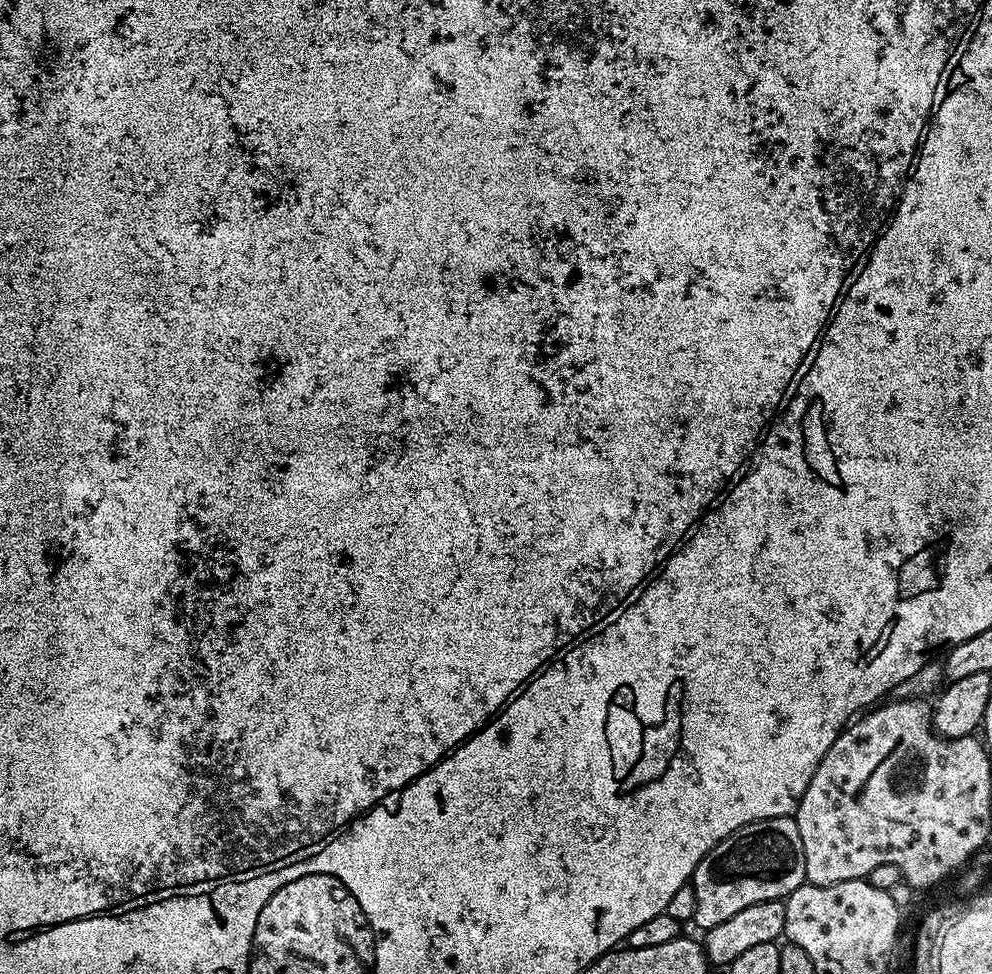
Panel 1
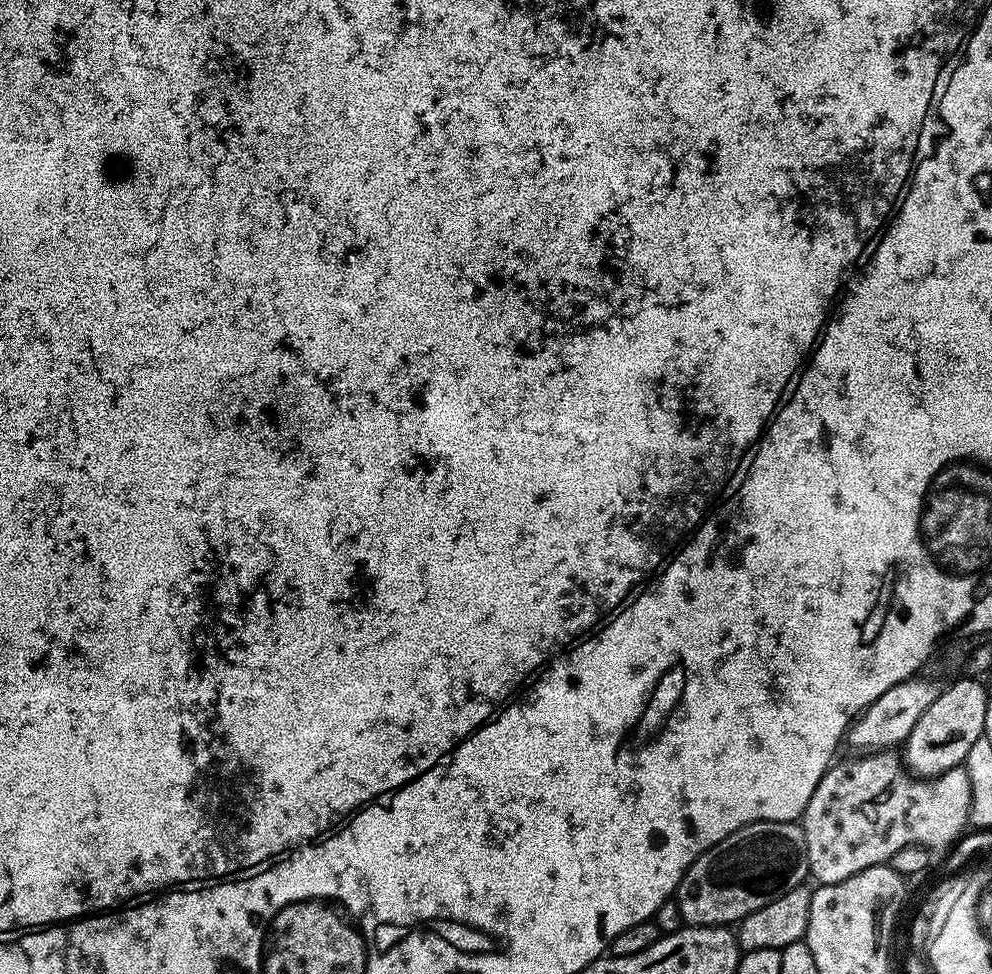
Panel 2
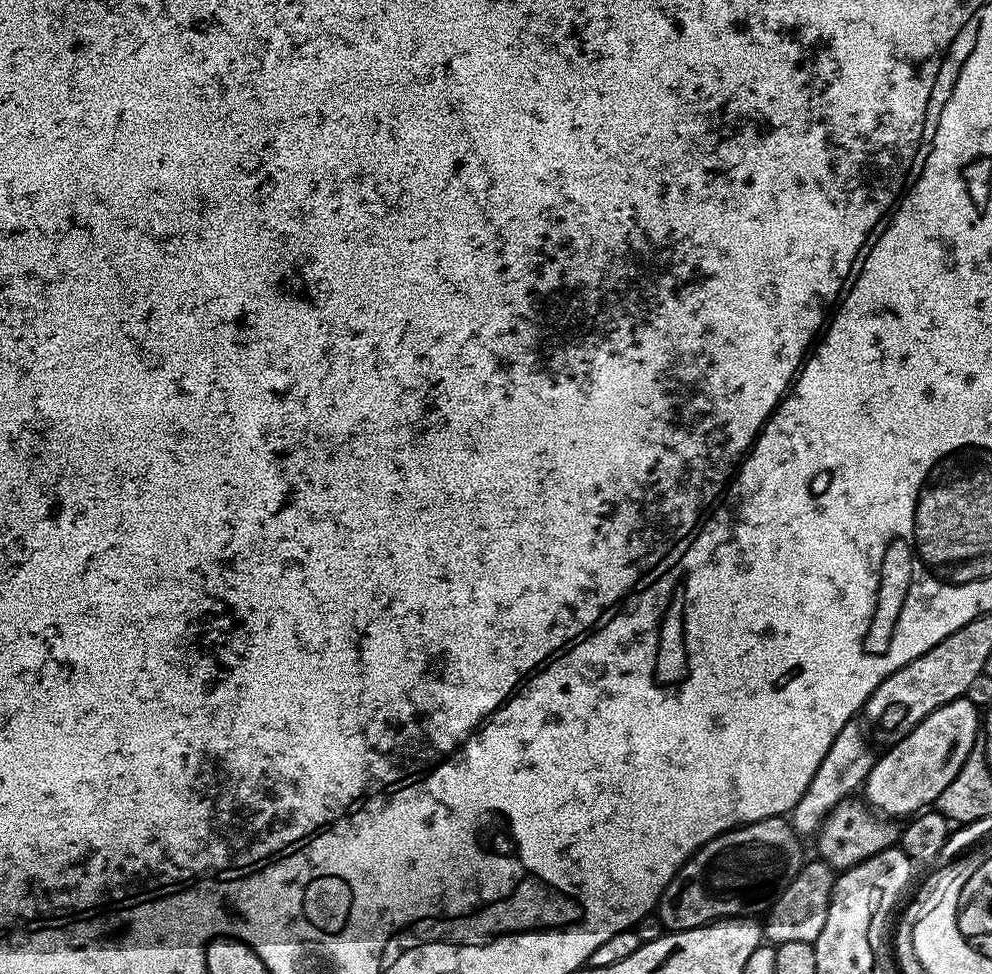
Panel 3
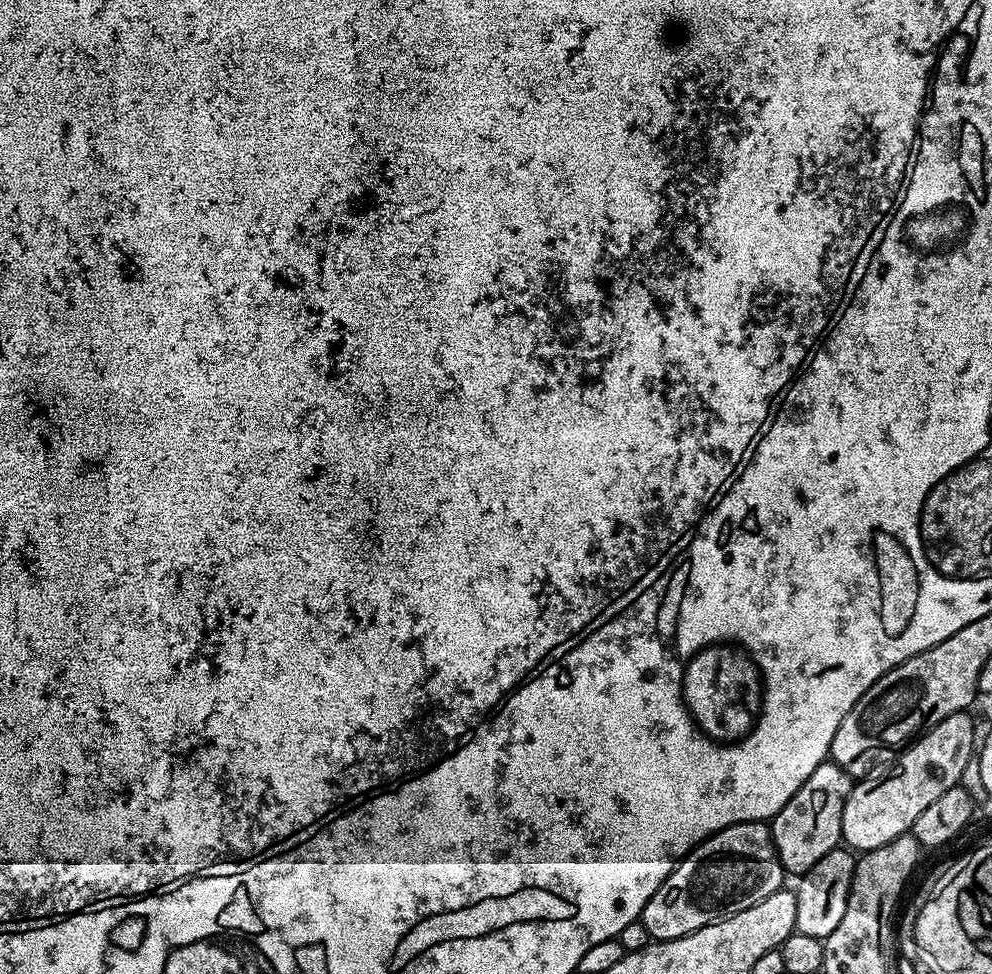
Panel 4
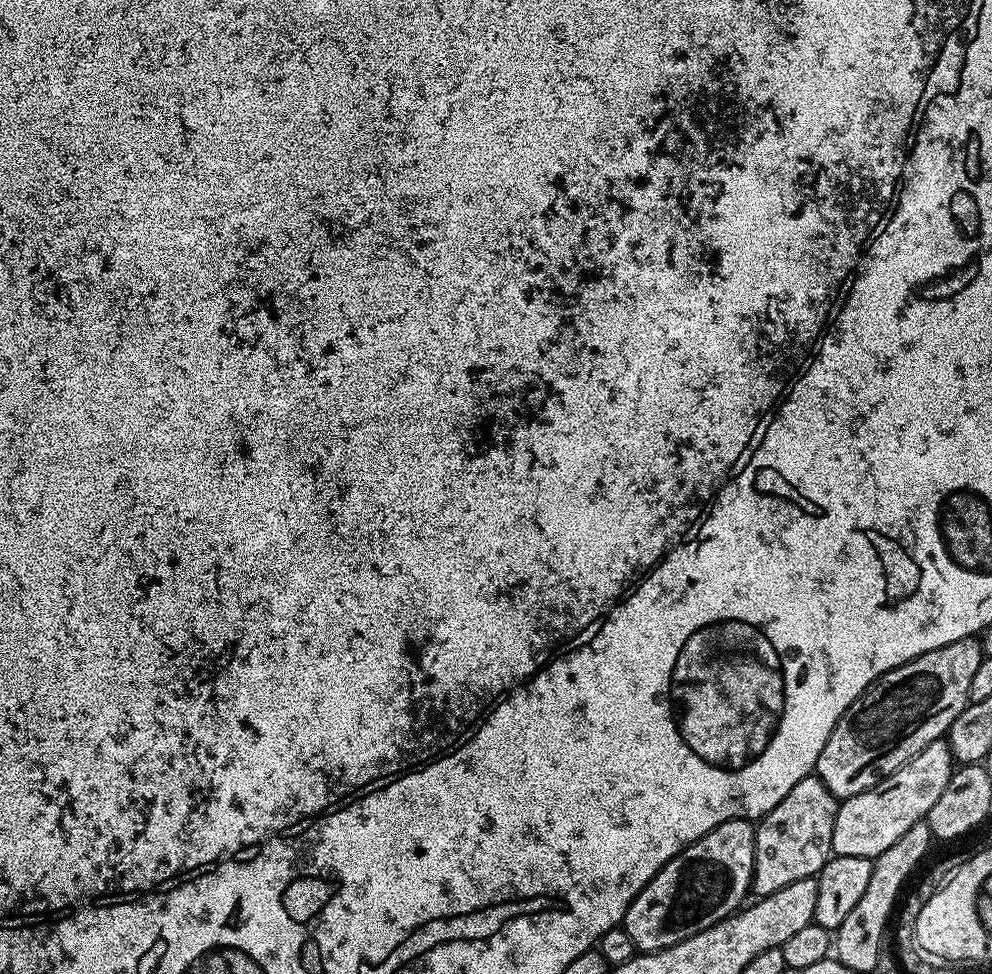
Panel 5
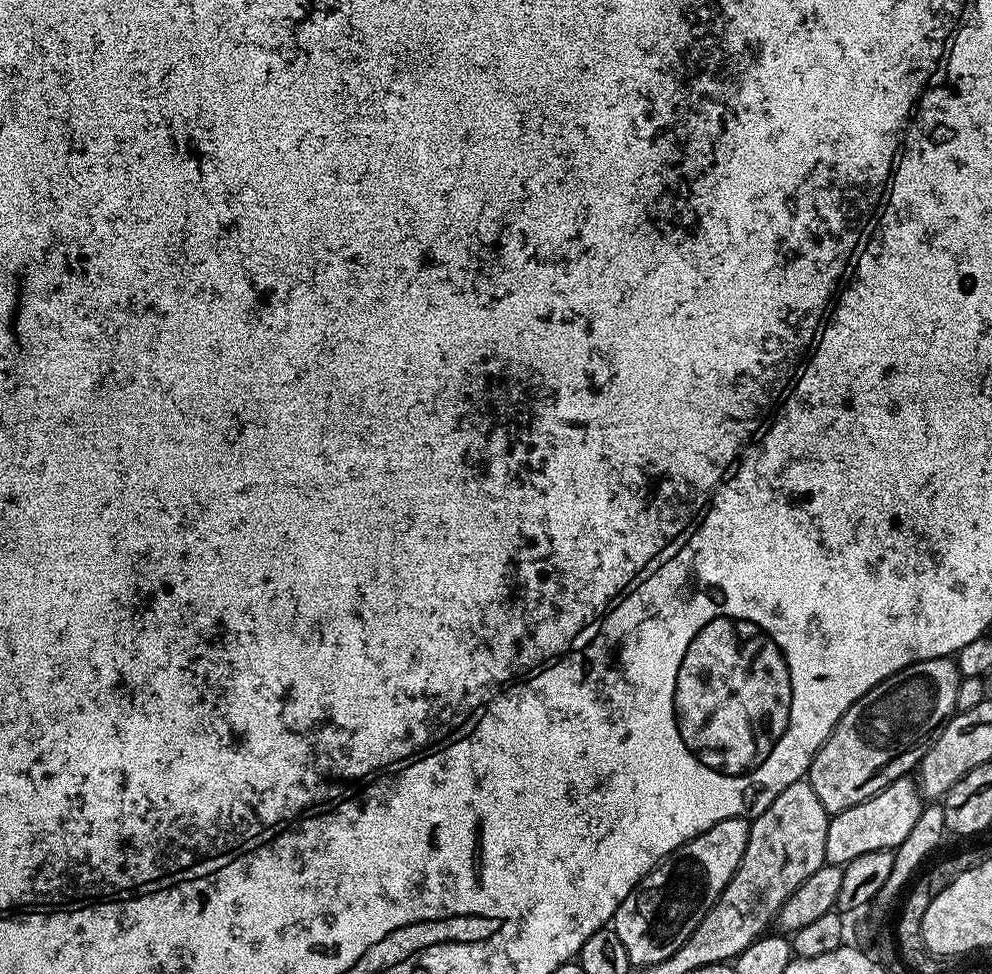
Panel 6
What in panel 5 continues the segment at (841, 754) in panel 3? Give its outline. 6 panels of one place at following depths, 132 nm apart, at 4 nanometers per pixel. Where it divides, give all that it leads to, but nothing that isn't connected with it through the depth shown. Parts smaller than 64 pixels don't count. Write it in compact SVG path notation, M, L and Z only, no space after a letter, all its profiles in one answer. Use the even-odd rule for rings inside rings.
M813 774L802 778L774 810L770 810L755 825L756 857L751 891L757 897L769 896L790 882L807 876L816 876L824 863L833 855L832 835L838 801L834 794Z

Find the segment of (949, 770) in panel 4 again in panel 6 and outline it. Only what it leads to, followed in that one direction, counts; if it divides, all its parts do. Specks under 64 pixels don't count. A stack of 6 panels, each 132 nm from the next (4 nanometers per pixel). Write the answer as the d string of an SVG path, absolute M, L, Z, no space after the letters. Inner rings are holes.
M900 776L878 794L835 813L826 830L825 861L829 864L849 864L858 854L870 854L874 850L894 850L906 842L906 834L918 822L918 814L926 806L915 779Z

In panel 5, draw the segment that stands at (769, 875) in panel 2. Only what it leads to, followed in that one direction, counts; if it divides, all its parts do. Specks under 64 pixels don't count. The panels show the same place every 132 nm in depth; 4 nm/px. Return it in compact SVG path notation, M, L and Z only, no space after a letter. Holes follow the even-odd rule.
M750 820L726 822L710 830L710 834L706 834L688 848L680 849L679 854L670 862L666 862L666 866L662 866L660 873L636 895L634 902L630 902L626 910L622 926L626 934L630 934L630 942L634 942L637 953L657 952L669 948L733 915L745 903L744 895L749 895L755 857L756 830Z

